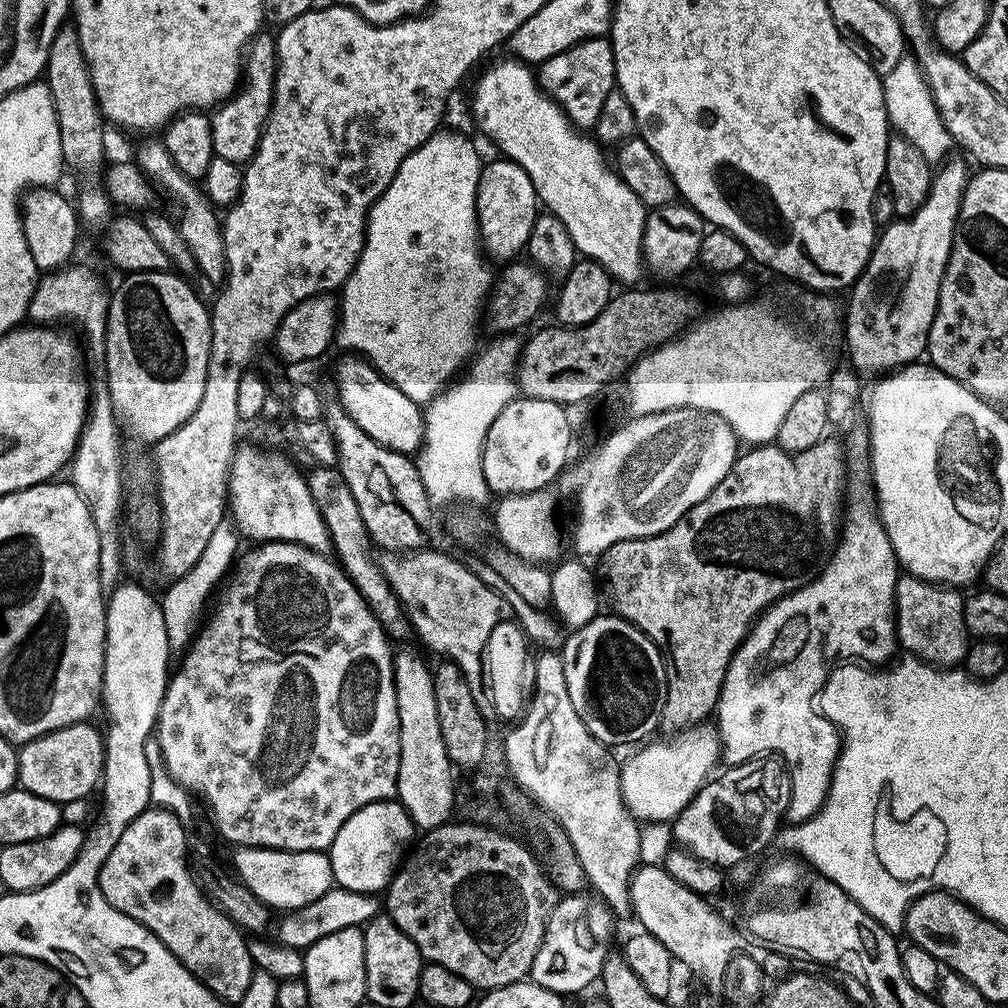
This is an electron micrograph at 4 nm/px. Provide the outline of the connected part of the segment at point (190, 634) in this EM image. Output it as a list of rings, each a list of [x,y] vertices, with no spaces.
[[[231,522],[220,524],[218,530],[214,530],[214,535],[210,537],[206,550],[202,550],[198,562],[194,562],[194,566],[190,566],[186,574],[175,577],[169,583],[172,585],[165,590],[164,596],[162,595],[160,609],[162,610],[162,622],[166,622],[168,647],[173,653],[180,651],[183,653],[191,645],[197,635],[198,625],[201,623],[200,611],[203,610],[204,603],[211,598],[212,591],[214,591],[214,596],[217,589],[221,587],[222,581],[229,575],[237,559],[236,551],[239,550],[240,543],[242,543],[242,537],[236,531],[235,524]]]

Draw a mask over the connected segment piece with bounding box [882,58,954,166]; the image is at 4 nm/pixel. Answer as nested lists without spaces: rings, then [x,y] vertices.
[[[905,58],[890,70],[890,74],[882,77],[884,82],[884,101],[888,111],[888,123],[899,135],[904,136],[918,150],[922,150],[922,158],[926,158],[929,164],[936,166],[953,151],[952,135],[946,130],[942,118],[936,109],[936,103],[932,92],[920,72],[920,65],[915,59]]]

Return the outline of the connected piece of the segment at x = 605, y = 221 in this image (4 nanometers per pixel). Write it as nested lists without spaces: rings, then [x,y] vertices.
[[[515,59],[500,60],[492,64],[476,80],[472,88],[472,116],[476,124],[501,148],[503,155],[512,160],[534,182],[537,201],[544,204],[551,215],[566,226],[581,257],[593,260],[608,271],[620,286],[636,286],[646,273],[644,263],[644,203],[622,182],[615,167],[604,161],[601,145],[568,120],[567,114],[550,99],[540,86],[537,73],[529,65]]]

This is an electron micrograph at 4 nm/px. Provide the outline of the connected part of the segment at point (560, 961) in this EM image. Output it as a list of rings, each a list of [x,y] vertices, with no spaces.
[[[568,894],[557,901],[528,975],[536,985],[563,996],[576,994],[595,983],[602,975],[603,964],[612,948],[616,917],[603,899],[587,896]]]

